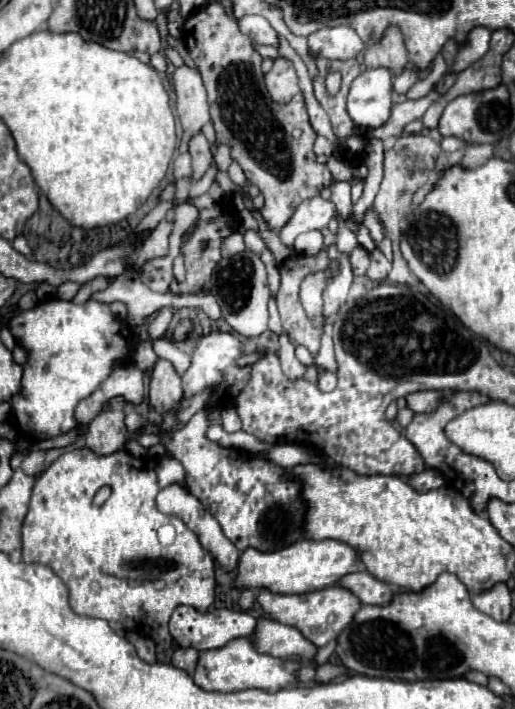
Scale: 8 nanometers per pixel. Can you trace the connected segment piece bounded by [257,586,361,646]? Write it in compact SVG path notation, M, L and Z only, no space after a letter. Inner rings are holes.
M331 586L331 588L315 590L309 594L301 594L301 596L295 596L295 594L285 596L285 594L273 594L269 590L261 590L257 596L257 602L273 620L295 626L315 646L325 646L327 642L335 640L339 632L353 620L355 612L361 608L359 598L343 586Z

